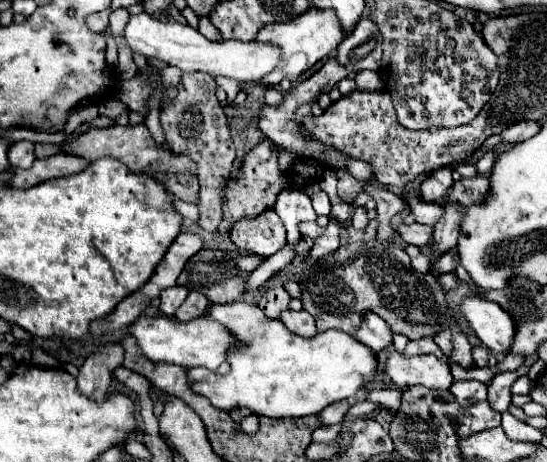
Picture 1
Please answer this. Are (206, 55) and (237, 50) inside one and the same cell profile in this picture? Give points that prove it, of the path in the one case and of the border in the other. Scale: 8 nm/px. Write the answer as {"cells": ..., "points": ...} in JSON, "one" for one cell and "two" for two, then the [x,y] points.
{"cells":"one","points":[[221,53]]}

